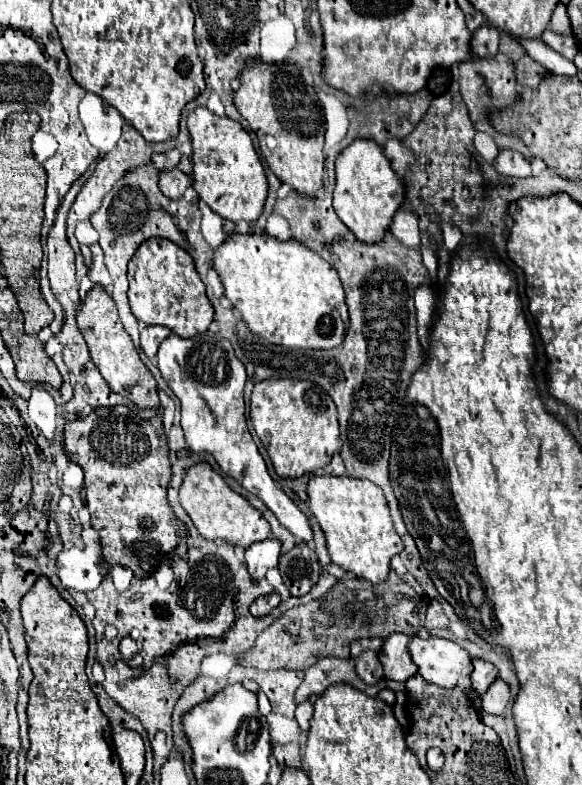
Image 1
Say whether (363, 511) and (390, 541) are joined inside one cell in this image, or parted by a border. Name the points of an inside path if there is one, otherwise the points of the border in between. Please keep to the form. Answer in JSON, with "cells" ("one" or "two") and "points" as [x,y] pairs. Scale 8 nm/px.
{"cells":"one","points":[[373,530],[381,544]]}

